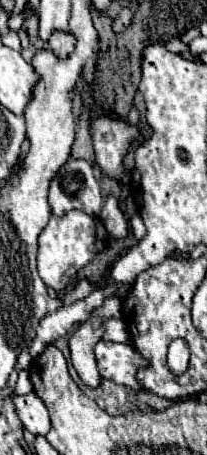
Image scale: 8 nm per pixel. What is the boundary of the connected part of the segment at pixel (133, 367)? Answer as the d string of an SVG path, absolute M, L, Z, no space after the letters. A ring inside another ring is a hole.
M101 340L95 346L95 358L101 378L109 378L115 384L129 386L131 390L143 390L143 384L137 380L137 370L147 368L147 360L135 352L131 344L115 344Z

